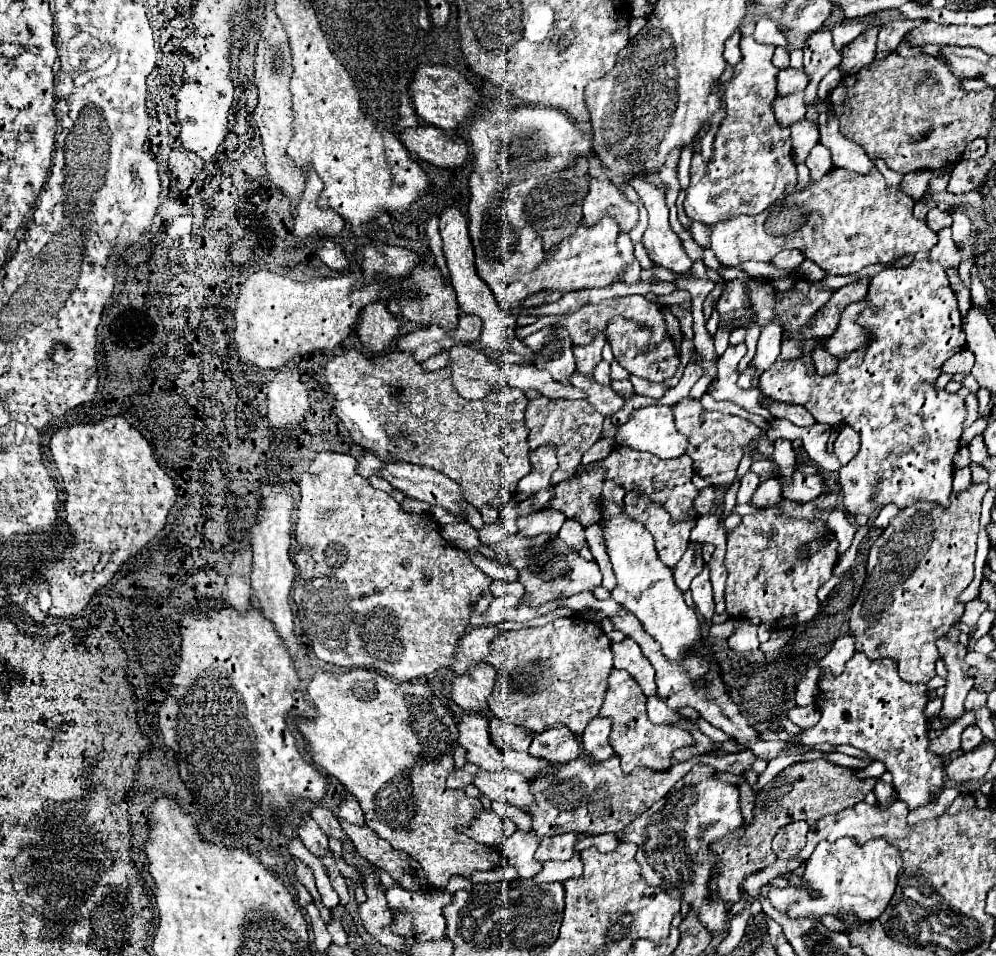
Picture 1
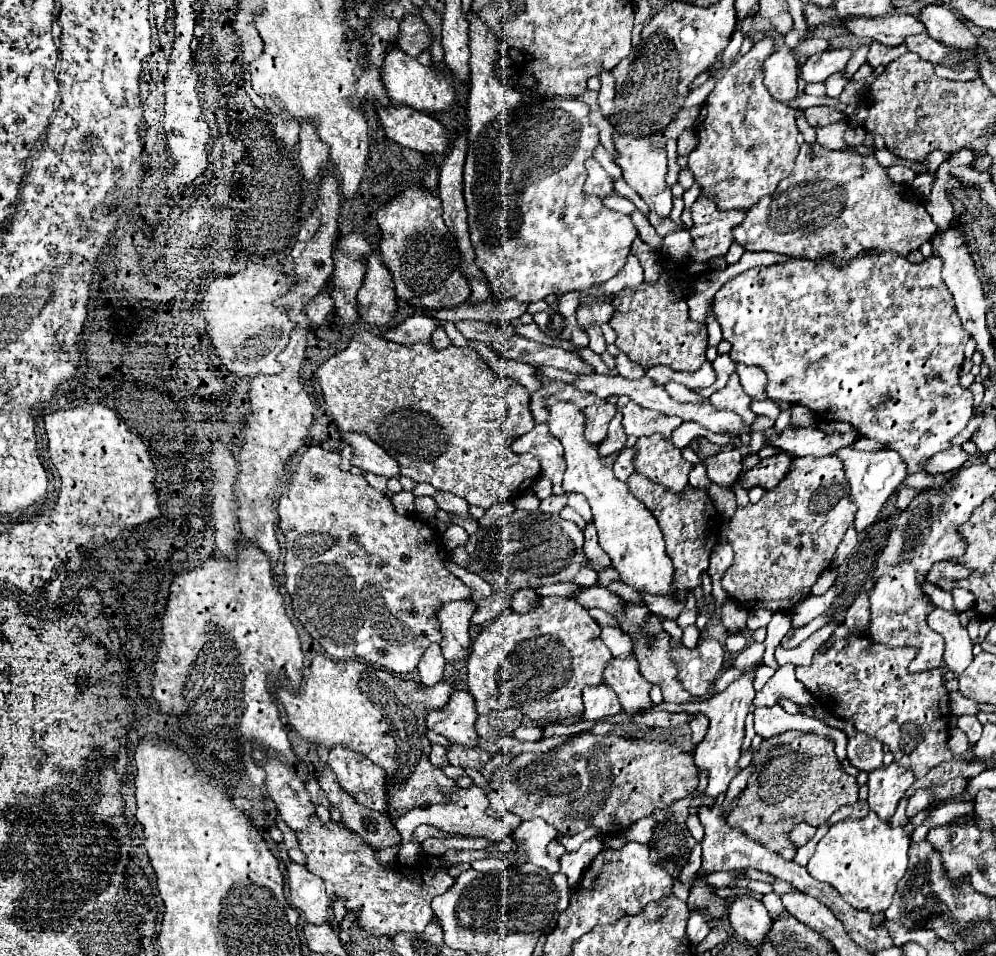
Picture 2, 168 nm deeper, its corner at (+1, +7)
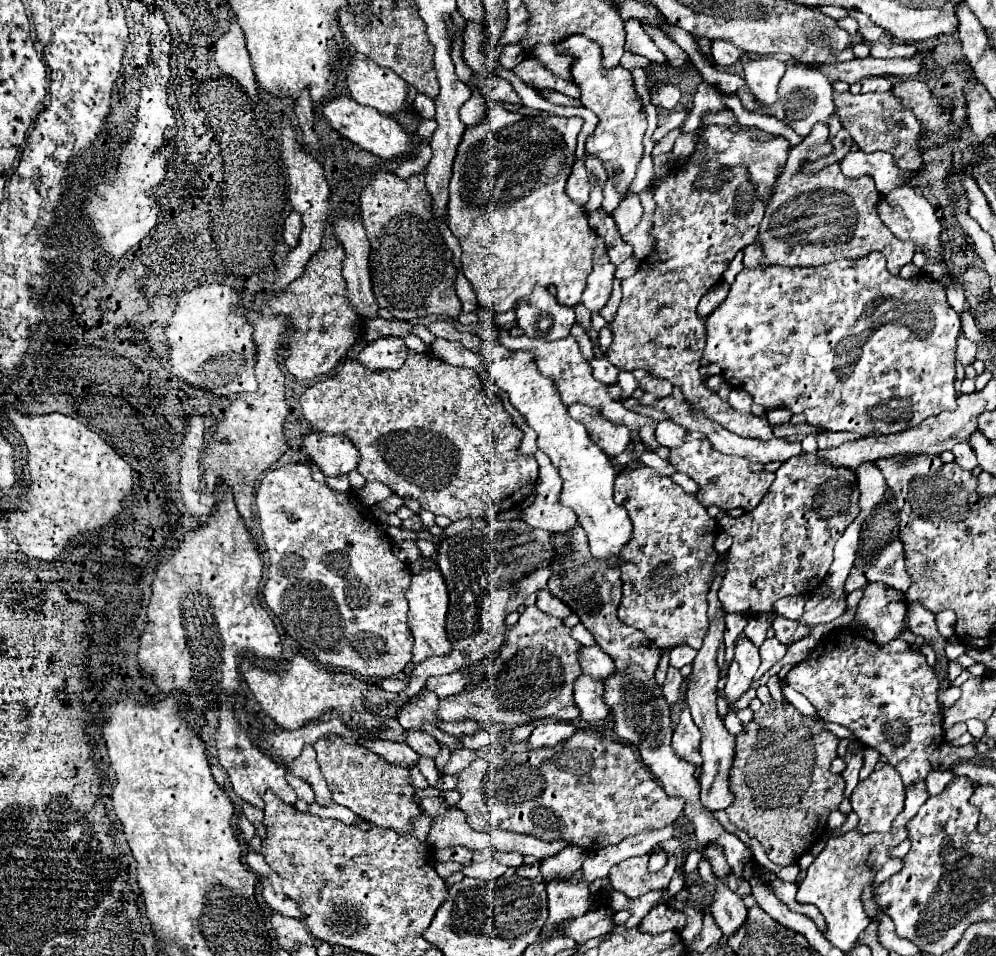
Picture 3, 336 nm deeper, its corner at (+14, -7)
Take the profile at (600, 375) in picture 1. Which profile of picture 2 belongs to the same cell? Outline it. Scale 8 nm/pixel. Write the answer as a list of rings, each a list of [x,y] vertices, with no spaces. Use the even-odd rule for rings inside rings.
[[[591,328],[589,332],[591,332],[591,334],[589,334],[589,348],[591,348],[595,354],[601,356],[601,354],[605,352],[605,348],[607,348],[605,338],[603,338],[601,330],[597,330],[597,328]]]

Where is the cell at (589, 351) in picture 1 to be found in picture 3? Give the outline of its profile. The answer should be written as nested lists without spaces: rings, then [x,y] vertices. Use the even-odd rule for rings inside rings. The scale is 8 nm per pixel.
[[[596,238],[596,264],[588,276],[588,286],[582,294],[582,304],[590,308],[590,312],[600,312],[600,308],[608,302],[612,292],[612,280],[616,266],[606,258],[608,246],[604,238]]]

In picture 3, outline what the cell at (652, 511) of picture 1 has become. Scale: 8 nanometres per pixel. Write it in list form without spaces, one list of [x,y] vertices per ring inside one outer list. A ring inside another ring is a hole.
[[[644,464],[618,472],[614,500],[628,510],[634,526],[632,542],[624,548],[628,570],[620,574],[624,590],[618,618],[642,630],[662,650],[680,644],[698,650],[708,630],[706,594],[718,560],[718,552],[714,550],[718,534],[716,518],[668,476],[660,476]]]

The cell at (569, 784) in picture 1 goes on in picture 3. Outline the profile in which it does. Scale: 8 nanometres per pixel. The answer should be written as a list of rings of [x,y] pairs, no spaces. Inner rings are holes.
[[[510,728],[498,730],[498,732],[496,732],[496,738],[498,738],[498,740],[496,740],[494,744],[482,748],[482,750],[476,750],[476,754],[478,754],[476,760],[474,760],[468,768],[464,768],[464,770],[460,770],[460,772],[456,774],[456,778],[458,778],[456,790],[460,792],[460,800],[458,800],[456,808],[460,808],[460,810],[466,814],[466,822],[468,822],[474,830],[478,830],[478,832],[492,832],[492,830],[500,828],[500,830],[508,830],[508,832],[532,834],[532,836],[536,836],[536,838],[540,838],[540,840],[546,840],[546,842],[548,842],[548,840],[560,840],[560,838],[562,838],[562,840],[566,840],[566,842],[572,844],[572,846],[580,846],[580,848],[586,848],[588,852],[592,852],[592,850],[606,848],[606,846],[610,846],[610,844],[618,844],[618,842],[622,842],[624,838],[636,836],[636,834],[640,834],[640,832],[644,832],[644,830],[660,830],[660,828],[664,828],[664,826],[668,826],[668,824],[674,824],[674,822],[678,820],[682,808],[684,808],[684,800],[682,800],[682,798],[670,798],[670,796],[664,792],[664,788],[660,786],[660,782],[656,780],[656,776],[652,776],[652,772],[638,760],[636,752],[634,752],[630,746],[602,738],[602,734],[596,732],[594,728],[578,728],[578,730],[574,732],[574,736],[570,736],[568,740],[564,740],[564,742],[560,742],[560,744],[556,744],[556,746],[542,746],[542,748],[526,748],[524,742],[528,742],[528,740],[512,742],[508,748],[504,748],[504,744],[512,740],[512,730],[510,730]]]

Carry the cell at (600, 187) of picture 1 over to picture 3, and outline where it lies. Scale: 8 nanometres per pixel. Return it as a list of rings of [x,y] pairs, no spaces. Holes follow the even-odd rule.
[[[576,158],[574,166],[572,166],[572,172],[570,172],[570,178],[566,182],[566,194],[580,206],[584,206],[588,202],[588,196],[590,196],[590,190],[594,188],[594,180],[590,178],[584,162],[580,158]]]

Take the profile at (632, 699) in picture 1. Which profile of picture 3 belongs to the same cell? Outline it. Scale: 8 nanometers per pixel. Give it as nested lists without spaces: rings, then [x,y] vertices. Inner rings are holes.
[[[582,646],[580,648],[580,668],[584,674],[604,682],[612,672],[612,658],[600,650],[600,646]]]

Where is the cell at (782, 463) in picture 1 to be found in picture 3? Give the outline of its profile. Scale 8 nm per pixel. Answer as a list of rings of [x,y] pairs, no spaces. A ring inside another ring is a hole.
[[[772,408],[766,410],[766,418],[772,426],[778,426],[778,424],[786,424],[792,418],[792,412],[788,412],[788,408]]]

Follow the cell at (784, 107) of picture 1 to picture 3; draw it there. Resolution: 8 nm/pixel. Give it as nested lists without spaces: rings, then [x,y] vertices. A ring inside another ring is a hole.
[[[760,58],[760,60],[748,60],[744,64],[746,82],[750,90],[756,94],[758,100],[766,104],[774,104],[778,100],[778,82],[784,76],[786,64],[774,58]]]

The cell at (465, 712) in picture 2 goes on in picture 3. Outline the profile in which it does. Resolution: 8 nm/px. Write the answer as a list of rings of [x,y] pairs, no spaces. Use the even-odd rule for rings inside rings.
[[[434,692],[418,694],[414,702],[408,702],[398,712],[398,722],[406,730],[422,730],[424,722],[438,724],[438,718],[434,714],[436,708],[438,708],[438,696]]]

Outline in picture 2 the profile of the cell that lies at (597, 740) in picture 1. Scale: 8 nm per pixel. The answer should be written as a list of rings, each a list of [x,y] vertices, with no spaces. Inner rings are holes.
[[[607,684],[587,686],[583,690],[583,704],[585,704],[585,720],[605,720],[621,712],[617,694]]]

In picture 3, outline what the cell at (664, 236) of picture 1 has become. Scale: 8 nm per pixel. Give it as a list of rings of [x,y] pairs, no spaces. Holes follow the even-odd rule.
[[[570,36],[568,40],[560,40],[556,50],[572,56],[572,82],[580,88],[580,102],[600,118],[596,130],[586,140],[586,150],[598,156],[602,162],[614,164],[618,190],[628,194],[628,186],[634,180],[638,162],[642,158],[642,138],[646,132],[646,114],[642,100],[636,94],[632,72],[624,70],[622,66],[604,70],[600,46],[584,36]]]

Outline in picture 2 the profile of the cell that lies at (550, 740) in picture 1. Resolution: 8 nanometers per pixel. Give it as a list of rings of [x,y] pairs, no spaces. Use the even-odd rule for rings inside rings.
[[[521,726],[513,732],[517,740],[529,740],[529,742],[539,742],[543,738],[543,728],[541,726]]]

